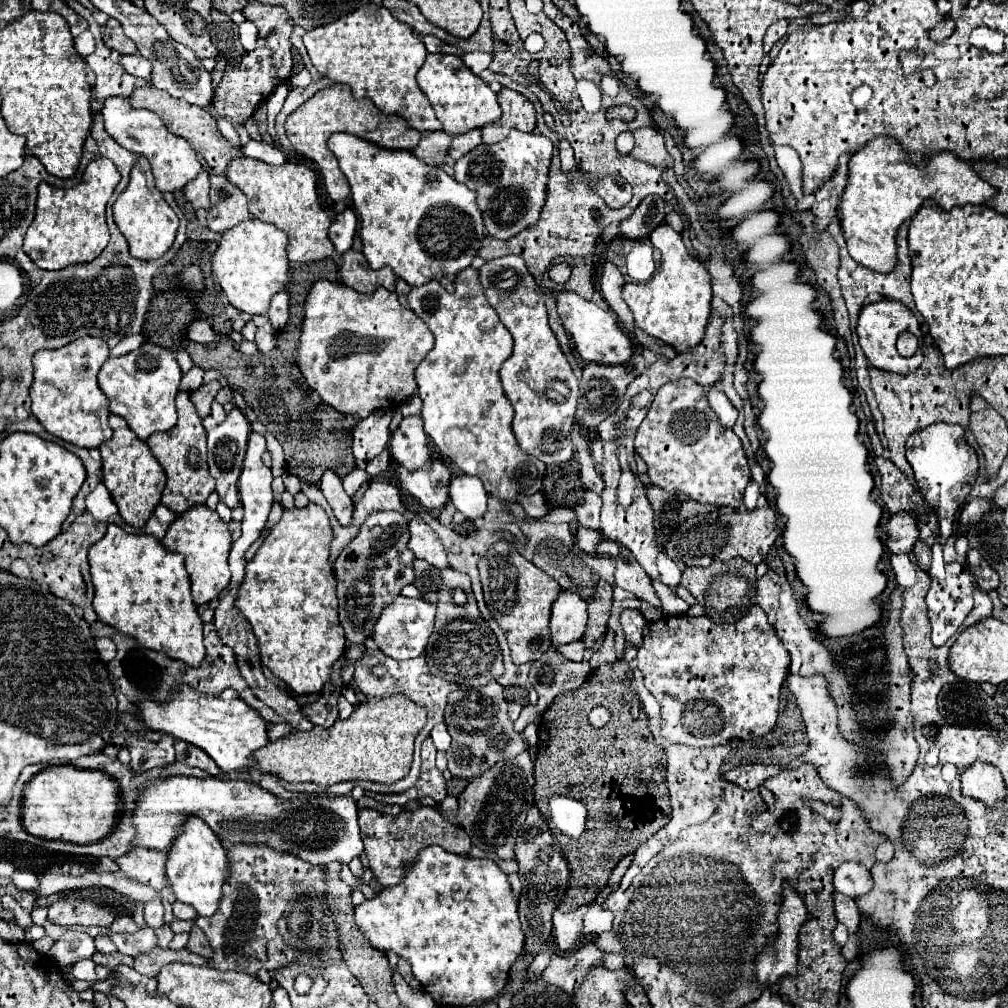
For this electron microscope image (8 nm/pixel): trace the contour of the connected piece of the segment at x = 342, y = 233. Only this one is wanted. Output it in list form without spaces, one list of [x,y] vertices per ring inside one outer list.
[[[347,208],[345,212],[341,212],[335,222],[331,224],[329,228],[329,238],[335,246],[335,252],[341,256],[345,254],[351,244],[353,244],[353,236],[355,236],[355,230],[357,230],[357,216],[351,208]]]

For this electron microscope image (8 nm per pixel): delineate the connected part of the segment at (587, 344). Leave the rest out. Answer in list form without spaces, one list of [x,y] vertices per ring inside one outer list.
[[[561,290],[555,296],[557,300],[557,312],[559,318],[565,326],[565,330],[569,332],[575,350],[579,352],[579,356],[585,362],[599,362],[599,364],[621,364],[625,360],[631,358],[633,354],[633,344],[631,338],[619,328],[617,324],[617,316],[611,310],[603,310],[599,308],[595,302],[581,298],[577,292],[573,290]]]

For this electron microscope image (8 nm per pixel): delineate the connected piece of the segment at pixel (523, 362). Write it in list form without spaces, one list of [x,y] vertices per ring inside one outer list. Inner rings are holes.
[[[503,256],[485,262],[479,268],[479,280],[489,304],[515,340],[513,354],[503,362],[499,372],[505,396],[515,408],[513,434],[523,450],[547,466],[567,462],[573,456],[569,432],[575,420],[579,382],[547,324],[545,296],[539,292],[521,256]]]

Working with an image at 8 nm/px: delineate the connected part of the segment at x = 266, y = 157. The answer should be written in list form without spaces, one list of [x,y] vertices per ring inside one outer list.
[[[249,140],[243,146],[243,156],[251,156],[255,160],[263,160],[269,164],[283,164],[285,162],[285,154],[277,146],[271,146],[267,142],[257,142],[257,140]]]

